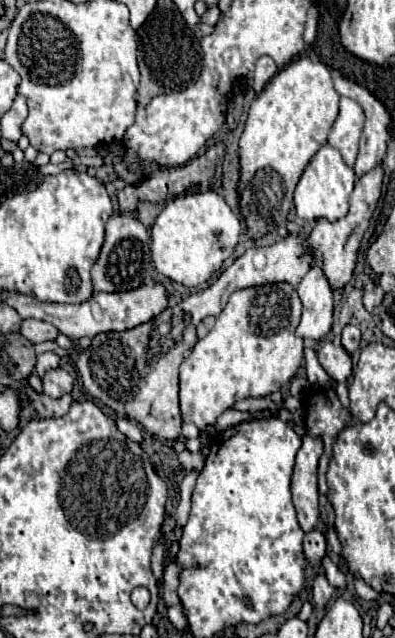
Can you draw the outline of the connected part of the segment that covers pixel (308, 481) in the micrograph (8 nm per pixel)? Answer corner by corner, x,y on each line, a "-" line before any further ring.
305,435
303,445
297,451
295,471
291,479
293,505
301,529
307,533
319,521
319,491
317,491
317,463
323,453
323,441
319,437

